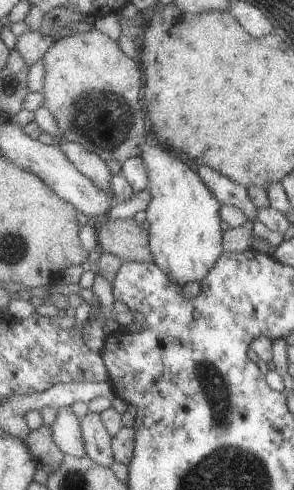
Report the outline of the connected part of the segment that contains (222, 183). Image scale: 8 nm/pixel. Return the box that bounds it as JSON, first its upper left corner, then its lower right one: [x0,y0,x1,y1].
[197,165,259,221]

